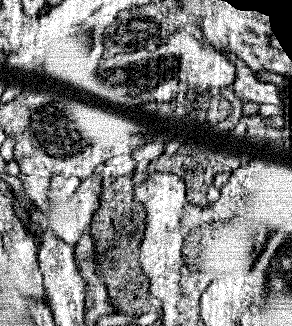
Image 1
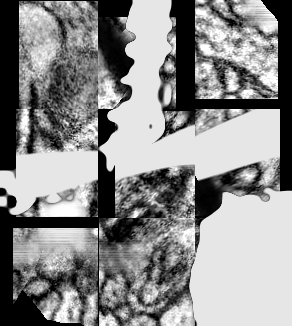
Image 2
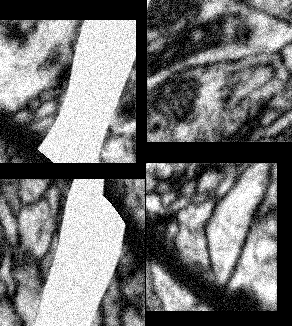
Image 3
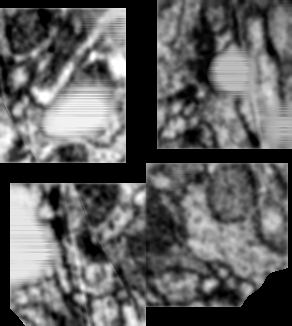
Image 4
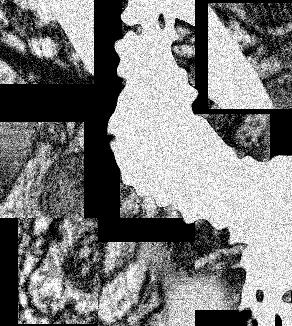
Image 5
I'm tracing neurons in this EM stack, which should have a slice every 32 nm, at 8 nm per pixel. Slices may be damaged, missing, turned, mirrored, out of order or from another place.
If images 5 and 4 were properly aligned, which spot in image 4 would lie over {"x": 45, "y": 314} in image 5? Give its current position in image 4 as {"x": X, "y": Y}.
{"x": 103, "y": 294}

